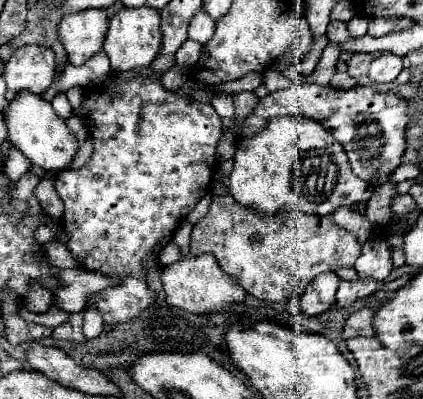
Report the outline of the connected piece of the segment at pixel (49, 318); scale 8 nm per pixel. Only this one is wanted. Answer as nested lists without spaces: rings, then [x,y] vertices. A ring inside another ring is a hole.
[[[23,307],[20,310],[20,315],[28,322],[34,322],[36,324],[52,329],[66,322],[69,318],[68,312],[57,307],[52,307],[46,313],[43,314],[32,313],[31,311]]]

